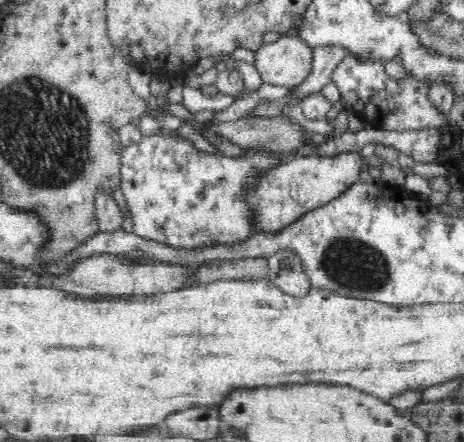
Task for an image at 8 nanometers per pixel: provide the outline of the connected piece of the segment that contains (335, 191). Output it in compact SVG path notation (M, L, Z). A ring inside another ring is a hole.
M360 151L340 152L333 156L295 156L286 159L264 175L259 187L249 196L248 202L255 208L256 233L279 230L296 221L307 211L312 211L322 204L337 199L352 184L359 182L364 165L364 155Z

